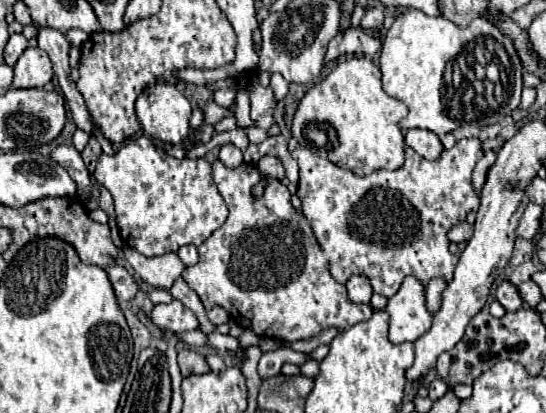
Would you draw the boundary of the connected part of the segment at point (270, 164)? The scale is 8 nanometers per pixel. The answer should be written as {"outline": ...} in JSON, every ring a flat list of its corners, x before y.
{"outline":[[265,155,259,163,257,163,259,171,263,171,263,185,267,181,267,177,277,177,277,179,285,179,285,167,281,163,279,157,275,155]]}

